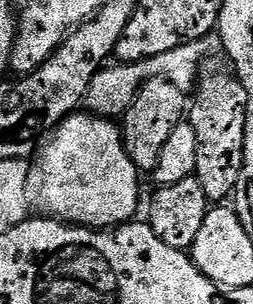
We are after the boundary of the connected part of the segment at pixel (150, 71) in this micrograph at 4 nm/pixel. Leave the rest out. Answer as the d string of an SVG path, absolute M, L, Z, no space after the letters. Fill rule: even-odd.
M208 40L187 43L183 47L175 47L175 51L166 51L163 55L155 55L146 61L113 63L100 69L95 79L91 79L91 87L85 96L84 108L94 115L110 119L120 118L129 110L129 104L137 98L137 92L140 91L142 85L154 79L169 81L183 91L189 91L189 88L192 90L199 81L197 64L200 63L201 56L208 51L209 44Z

